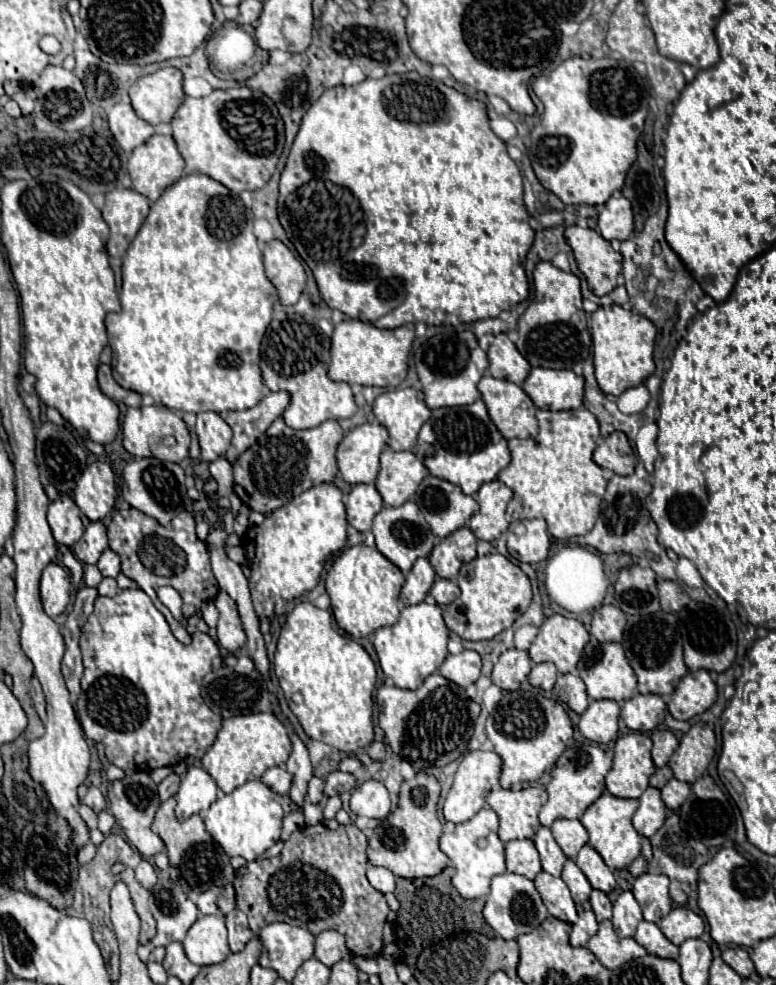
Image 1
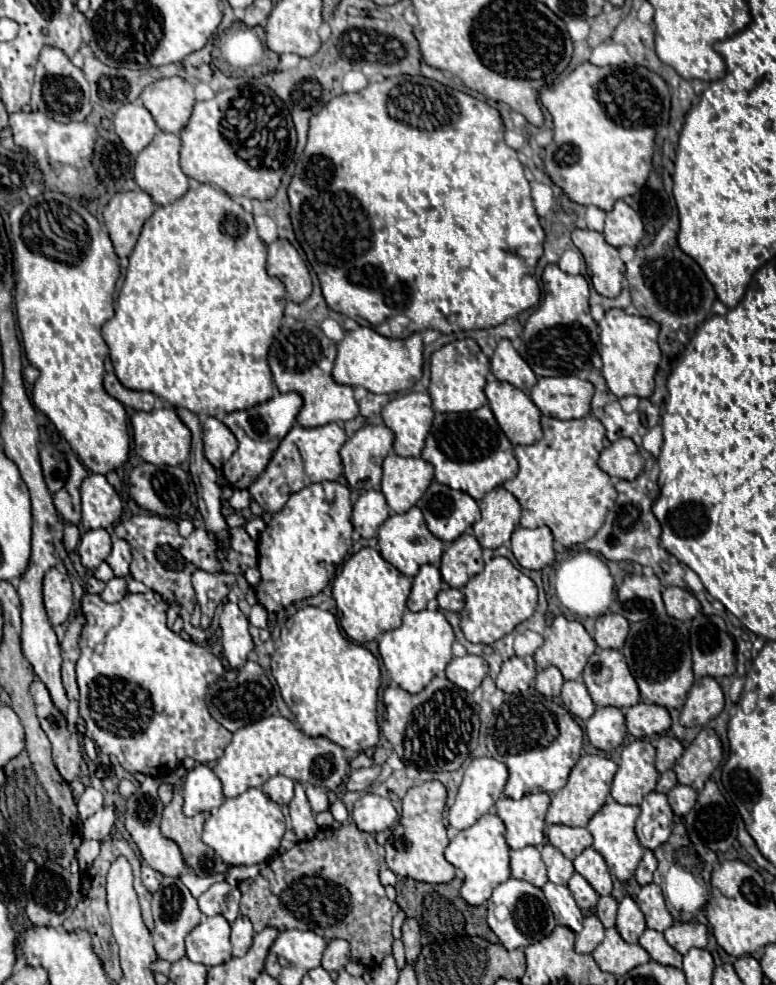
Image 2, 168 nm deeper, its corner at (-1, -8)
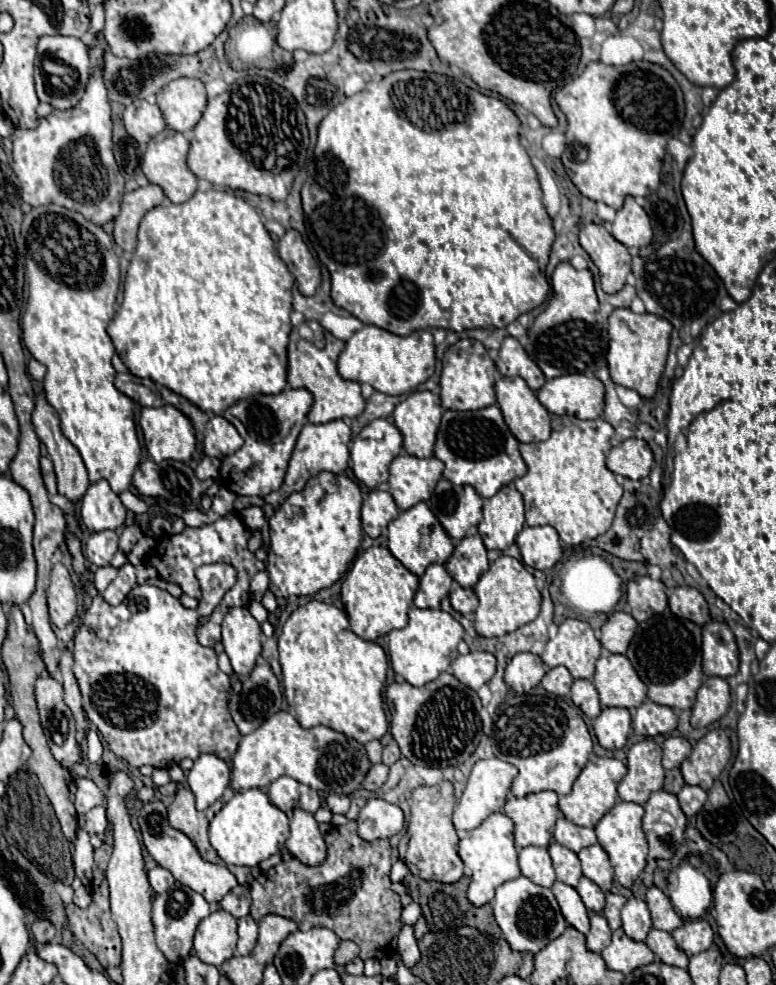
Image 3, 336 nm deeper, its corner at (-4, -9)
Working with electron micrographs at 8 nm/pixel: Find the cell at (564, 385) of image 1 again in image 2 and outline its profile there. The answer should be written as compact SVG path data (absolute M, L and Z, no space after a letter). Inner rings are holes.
M577 376L539 378L531 390L531 400L545 416L559 420L583 418L591 412L593 384Z

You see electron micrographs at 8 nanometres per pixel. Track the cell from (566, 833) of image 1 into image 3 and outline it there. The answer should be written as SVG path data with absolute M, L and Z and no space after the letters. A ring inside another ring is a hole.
M558 819L556 821L556 829L554 829L554 841L568 847L570 851L578 853L580 849L584 847L590 847L596 843L596 833L594 829L588 829L588 827L580 827L580 825L574 825L566 819Z

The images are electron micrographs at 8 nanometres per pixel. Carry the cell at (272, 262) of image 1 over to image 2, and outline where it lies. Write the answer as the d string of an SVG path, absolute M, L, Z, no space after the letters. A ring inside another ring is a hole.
M275 240L273 244L267 246L269 256L267 256L267 272L271 276L277 276L293 302L303 302L311 294L311 274L301 260L297 248L289 240Z

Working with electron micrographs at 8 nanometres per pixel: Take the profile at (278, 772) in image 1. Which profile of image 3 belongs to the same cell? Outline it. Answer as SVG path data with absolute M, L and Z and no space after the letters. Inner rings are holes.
M280 777L268 787L268 797L278 809L282 809L284 813L290 815L290 811L298 805L298 797L300 797L298 787L300 787L300 783L296 779Z

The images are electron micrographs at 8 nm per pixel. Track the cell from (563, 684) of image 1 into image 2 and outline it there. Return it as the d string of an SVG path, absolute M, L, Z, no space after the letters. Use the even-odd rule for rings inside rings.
M581 680L565 682L561 690L561 698L563 698L565 708L581 720L587 720L595 712L595 704L587 692L587 686Z

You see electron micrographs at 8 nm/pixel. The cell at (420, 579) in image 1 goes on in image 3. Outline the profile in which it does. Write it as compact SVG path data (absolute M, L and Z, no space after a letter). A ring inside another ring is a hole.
M430 565L420 577L420 587L414 597L414 605L420 609L440 609L440 601L450 593L452 579L444 565Z

